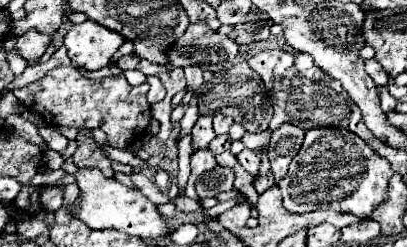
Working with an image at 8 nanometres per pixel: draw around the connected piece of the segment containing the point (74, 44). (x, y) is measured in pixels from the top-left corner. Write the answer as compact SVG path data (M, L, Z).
M93 20L75 24L65 34L65 46L71 64L85 70L99 70L107 66L123 42L125 38L121 38L121 34L115 34Z

